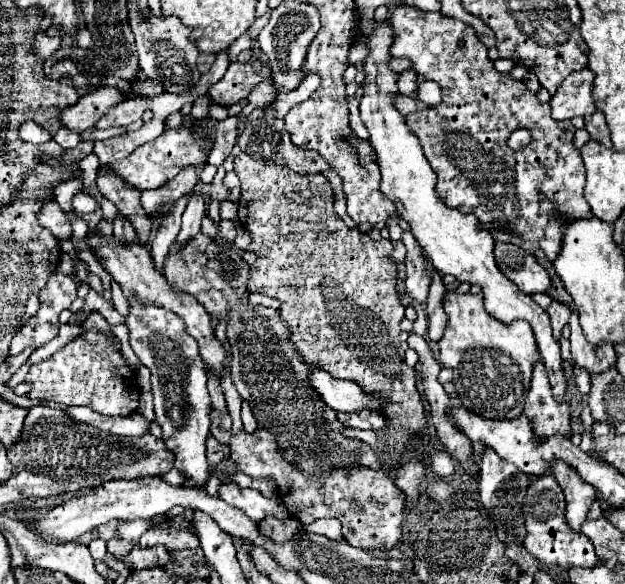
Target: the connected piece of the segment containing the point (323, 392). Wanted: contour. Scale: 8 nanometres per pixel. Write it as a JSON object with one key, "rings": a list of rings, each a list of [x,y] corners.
{"rings":[[[313,370],[313,374],[309,374],[309,382],[321,400],[335,412],[355,412],[363,408],[375,410],[381,404],[379,398],[365,394],[357,384],[349,380],[337,380],[323,370]]]}

